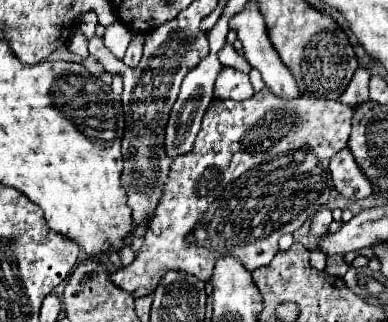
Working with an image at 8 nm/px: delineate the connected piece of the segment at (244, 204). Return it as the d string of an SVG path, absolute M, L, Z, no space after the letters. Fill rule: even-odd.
M263 89L259 93L255 93L251 99L247 101L211 101L207 113L205 113L205 119L203 119L203 125L201 125L201 131L195 139L195 147L191 153L187 155L181 155L173 161L171 165L171 171L169 171L169 183L165 185L163 189L163 197L159 199L159 205L155 209L155 215L153 215L153 221L149 221L149 227L147 227L147 233L145 233L145 241L139 249L139 255L135 257L135 261L129 265L129 267L123 267L119 269L117 273L111 275L111 281L131 293L133 297L145 297L145 295L151 295L159 283L159 279L171 271L171 269L177 269L177 271L183 271L183 273L191 273L191 275L197 275L199 279L205 279L209 281L211 275L213 275L213 263L221 257L237 257L241 259L241 263L245 265L247 271L255 271L263 265L267 265L273 255L277 253L277 241L281 235L285 233L295 233L307 219L311 219L317 211L317 207L325 205L327 199L329 199L329 191L333 189L333 181L331 181L331 171L329 171L329 159L347 147L347 139L349 139L349 131L351 131L351 119L353 119L353 109L349 105L343 105L335 99L307 99L305 95L297 97L297 99L281 99L277 97L271 89Z

